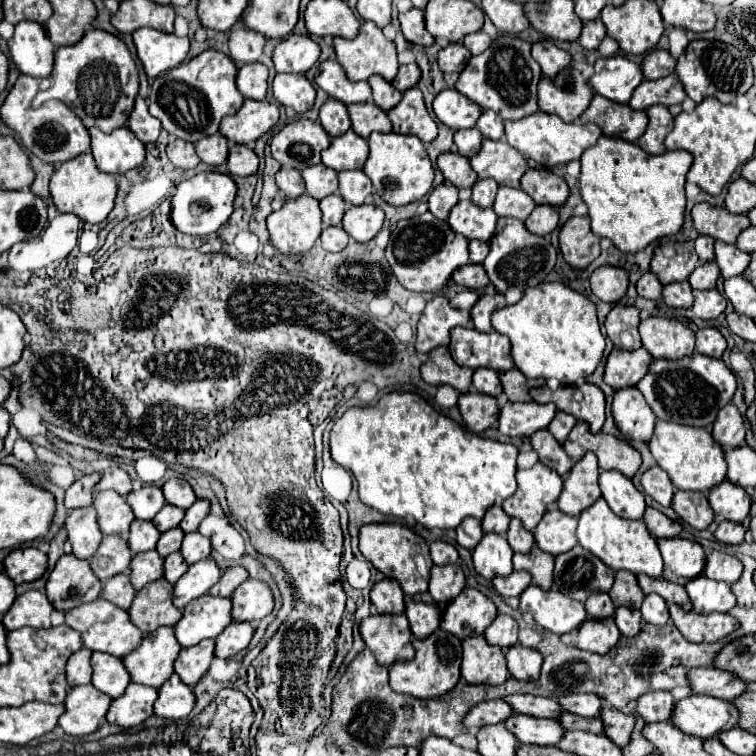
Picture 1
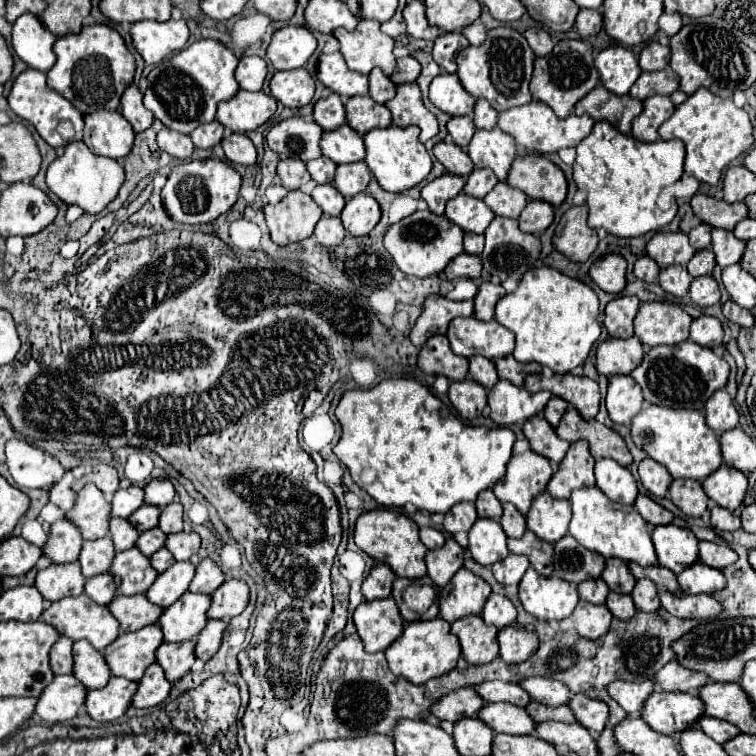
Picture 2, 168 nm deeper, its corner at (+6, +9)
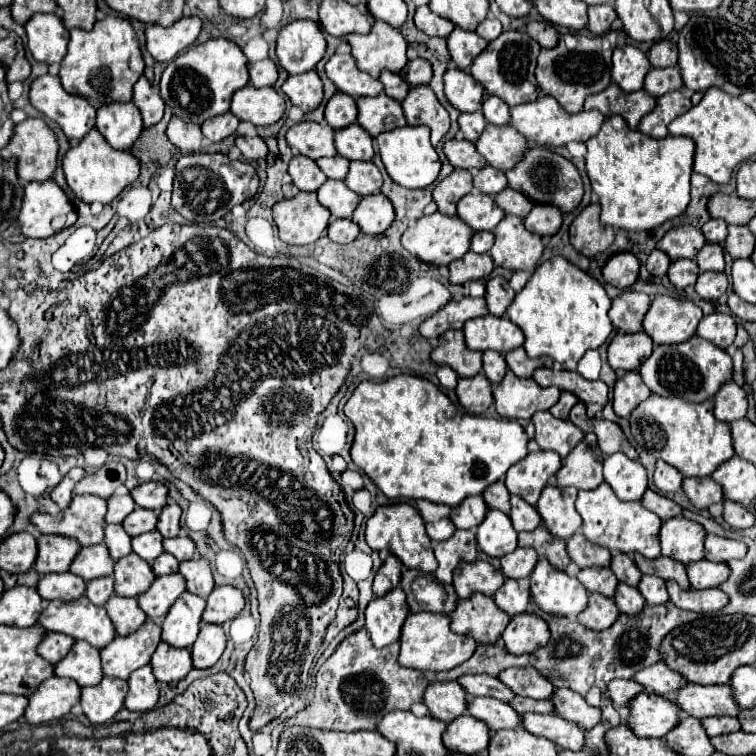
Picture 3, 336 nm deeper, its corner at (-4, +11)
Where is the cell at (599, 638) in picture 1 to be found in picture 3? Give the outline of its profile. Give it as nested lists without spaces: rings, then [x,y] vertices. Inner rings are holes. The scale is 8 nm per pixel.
[[[590,593],[588,607],[578,615],[578,621],[588,629],[602,631],[614,625],[618,615],[620,611],[616,609],[616,603],[610,597],[604,597],[600,593]]]

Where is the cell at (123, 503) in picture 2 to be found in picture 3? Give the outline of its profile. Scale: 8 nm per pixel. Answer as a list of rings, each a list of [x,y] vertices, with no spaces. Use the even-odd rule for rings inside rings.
[[[130,493],[124,495],[112,495],[108,499],[108,513],[106,513],[106,523],[122,523],[132,511],[136,509]]]

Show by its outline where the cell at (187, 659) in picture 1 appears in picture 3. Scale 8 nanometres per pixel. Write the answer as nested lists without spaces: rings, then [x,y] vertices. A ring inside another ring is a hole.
[[[158,643],[156,651],[150,657],[150,667],[152,673],[158,681],[170,683],[170,681],[180,681],[188,675],[192,669],[192,657],[188,649],[172,649],[170,645]]]

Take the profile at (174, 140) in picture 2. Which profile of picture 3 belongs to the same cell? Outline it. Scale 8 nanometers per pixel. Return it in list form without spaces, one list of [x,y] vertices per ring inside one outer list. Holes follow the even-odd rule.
[[[172,117],[166,135],[182,153],[198,153],[202,149],[204,135],[196,123],[186,123],[180,117]]]

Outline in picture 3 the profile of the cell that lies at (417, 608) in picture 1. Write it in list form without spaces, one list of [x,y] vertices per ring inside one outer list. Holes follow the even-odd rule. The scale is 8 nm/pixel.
[[[406,569],[402,573],[400,587],[408,597],[410,611],[432,611],[432,613],[450,613],[456,607],[456,593],[446,585],[440,585],[432,573],[424,573],[420,569]]]

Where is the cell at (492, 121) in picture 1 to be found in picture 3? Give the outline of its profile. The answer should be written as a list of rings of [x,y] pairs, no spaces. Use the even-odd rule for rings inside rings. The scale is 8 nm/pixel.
[[[490,95],[484,101],[482,113],[484,113],[486,121],[494,123],[494,125],[506,125],[510,121],[510,107],[500,97],[494,97],[494,95]]]

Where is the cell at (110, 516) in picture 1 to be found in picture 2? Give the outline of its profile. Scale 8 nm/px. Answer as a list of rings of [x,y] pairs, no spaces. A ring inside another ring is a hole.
[[[86,485],[78,491],[76,505],[66,513],[66,517],[80,527],[84,539],[100,539],[110,533],[110,509],[112,505],[104,493],[94,485]]]

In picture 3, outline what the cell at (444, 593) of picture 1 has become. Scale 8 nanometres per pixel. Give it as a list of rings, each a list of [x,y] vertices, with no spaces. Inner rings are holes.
[[[474,529],[456,531],[450,539],[434,545],[434,555],[438,559],[436,577],[440,583],[452,583],[454,569],[460,561],[474,561],[478,557],[478,545],[474,537]]]

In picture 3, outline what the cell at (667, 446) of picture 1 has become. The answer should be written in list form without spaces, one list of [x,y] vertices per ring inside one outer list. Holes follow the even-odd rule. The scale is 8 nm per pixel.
[[[650,395],[630,413],[630,429],[636,443],[656,459],[676,467],[684,477],[706,477],[734,455],[730,425],[712,415],[712,401],[690,403],[680,397]]]

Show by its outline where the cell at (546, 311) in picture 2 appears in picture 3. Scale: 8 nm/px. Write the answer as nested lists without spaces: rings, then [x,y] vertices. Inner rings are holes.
[[[552,257],[540,263],[524,289],[516,293],[508,307],[508,317],[524,331],[524,349],[528,357],[548,355],[562,363],[564,369],[576,369],[580,357],[588,349],[598,349],[612,333],[612,323],[608,319],[610,303],[604,287],[594,277],[564,257]]]

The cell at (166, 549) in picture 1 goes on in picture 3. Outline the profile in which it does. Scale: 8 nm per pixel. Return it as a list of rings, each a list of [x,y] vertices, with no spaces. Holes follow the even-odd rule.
[[[150,531],[150,533],[142,533],[142,535],[134,537],[132,539],[132,551],[136,555],[140,555],[144,561],[152,563],[162,553],[162,537],[160,537],[160,533]]]

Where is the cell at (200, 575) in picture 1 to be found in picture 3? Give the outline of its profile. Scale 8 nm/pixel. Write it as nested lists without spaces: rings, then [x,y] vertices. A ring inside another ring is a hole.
[[[174,575],[158,577],[148,591],[138,595],[138,607],[146,613],[146,619],[158,619],[168,613],[170,605],[184,593],[184,579]]]

